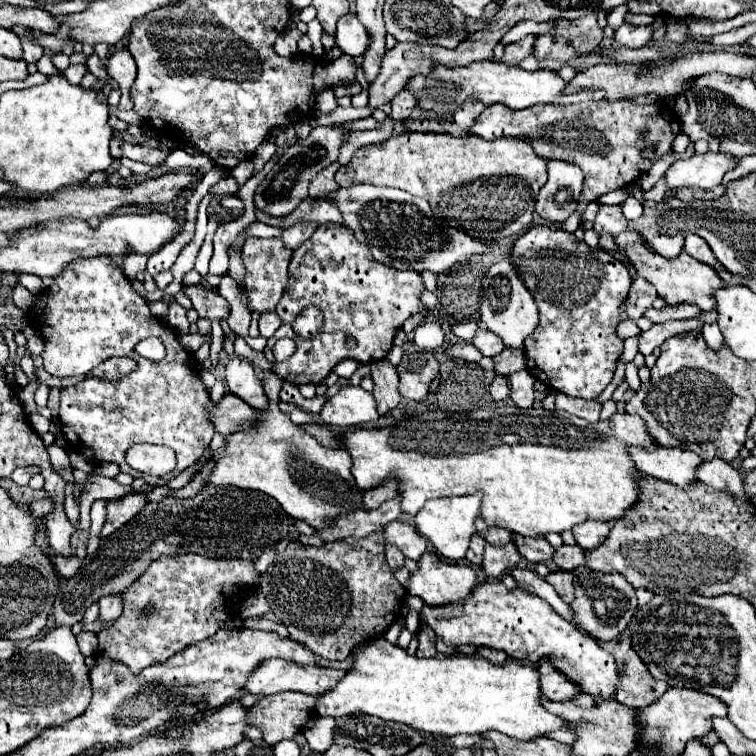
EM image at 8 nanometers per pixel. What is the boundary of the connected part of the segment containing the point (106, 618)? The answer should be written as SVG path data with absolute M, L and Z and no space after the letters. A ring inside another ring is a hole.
M122 594L118 596L104 596L100 600L100 616L98 620L104 624L114 624L122 614Z

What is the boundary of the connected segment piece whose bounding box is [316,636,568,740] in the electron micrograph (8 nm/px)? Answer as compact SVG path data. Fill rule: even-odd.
M382 636L368 640L364 650L356 652L344 678L318 696L316 712L332 718L370 714L442 736L498 730L518 740L534 740L546 732L568 728L564 720L540 704L538 678L536 668L516 662L496 666L480 656L444 656L430 660L410 656L404 648Z

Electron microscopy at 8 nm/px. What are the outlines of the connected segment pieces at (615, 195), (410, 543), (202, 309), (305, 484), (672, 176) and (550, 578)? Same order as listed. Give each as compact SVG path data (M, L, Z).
M622 188L620 190L615 190L600 196L600 198L596 200L596 203L599 205L622 204L628 197L629 194L627 188Z
M400 520L386 526L384 540L398 546L402 550L402 554L410 560L418 560L426 552L424 536L420 536L414 526L410 526L406 522L400 522Z
M194 284L194 286L186 286L184 294L190 298L192 308L198 312L198 316L202 318L224 318L228 314L228 302L220 296L220 294L212 294L208 288Z
M264 372L262 386L268 396L268 408L256 410L258 418L248 428L228 434L224 440L224 452L218 456L206 484L260 490L272 496L288 516L302 518L314 528L324 526L324 516L334 518L342 512L362 508L362 492L350 472L350 454L344 448L324 448L314 436L308 436L302 426L288 420L288 414L280 412L280 376Z
M724 152L694 154L684 160L676 160L664 174L668 188L676 190L680 186L700 186L714 188L722 182L724 174L734 170L736 158Z
M550 572L546 576L546 582L554 586L554 590L560 594L560 598L570 604L574 600L574 586L572 586L572 574L570 572Z

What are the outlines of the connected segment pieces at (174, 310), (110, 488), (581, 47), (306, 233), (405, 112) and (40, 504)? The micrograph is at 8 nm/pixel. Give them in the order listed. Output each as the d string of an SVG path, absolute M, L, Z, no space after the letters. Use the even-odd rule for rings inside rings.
M176 302L170 304L170 314L168 314L166 322L176 334L188 334L190 324L188 324L188 318L186 318L186 310L180 304L176 304Z
M88 474L86 482L82 484L82 490L80 490L80 524L82 524L82 528L90 526L90 506L94 500L98 500L98 498L112 500L112 498L120 498L128 492L144 492L144 490L152 490L152 488L154 486L144 486L140 490L134 490L130 486L118 484L114 478Z
M598 8L580 20L554 20L554 32L536 36L534 56L540 60L570 60L580 52L594 52L604 38L596 12Z
M296 222L294 226L290 226L288 230L284 230L282 234L282 240L288 248L298 248L302 242L306 242L312 232L316 230L316 222Z
M402 90L400 94L396 94L392 98L392 112L390 112L390 116L394 120L406 120L406 118L410 118L414 106L416 106L416 98L412 96L412 92Z
M50 498L28 504L28 510L30 510L30 514L32 514L32 516L36 516L36 518L42 518L42 516L46 516L46 514L51 512L53 509L54 503L52 500L50 500Z

